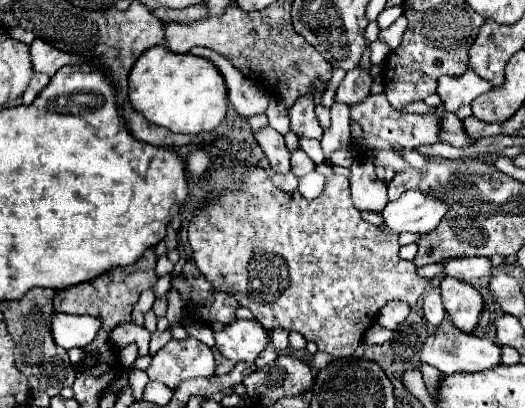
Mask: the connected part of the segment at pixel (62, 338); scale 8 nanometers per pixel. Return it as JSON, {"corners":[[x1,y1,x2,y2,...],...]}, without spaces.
{"corners":[[55,314,51,332,57,342,57,346,63,348,85,348,89,346,97,332,101,330,101,320,97,316,73,316,73,314]]}

